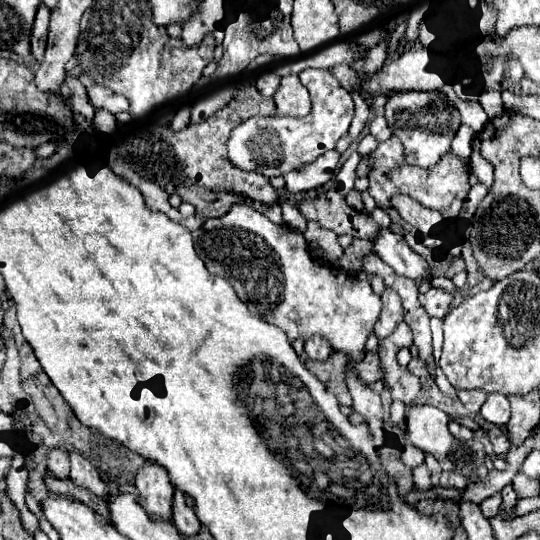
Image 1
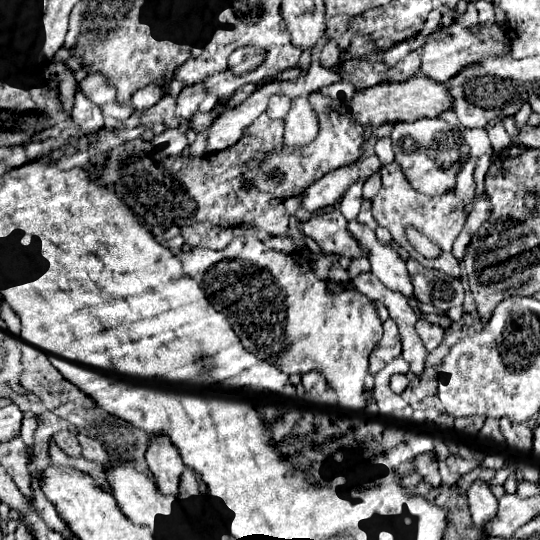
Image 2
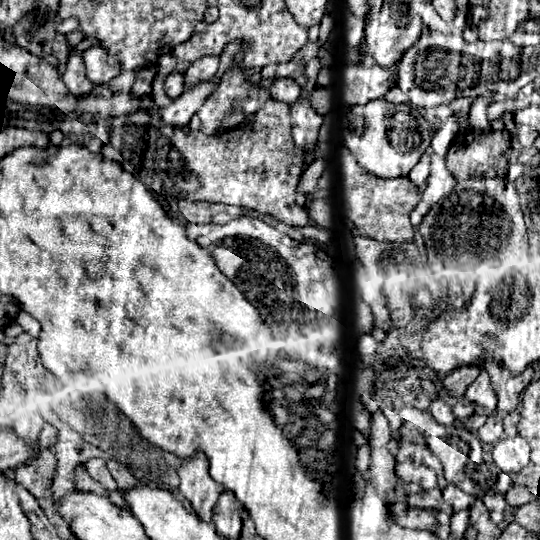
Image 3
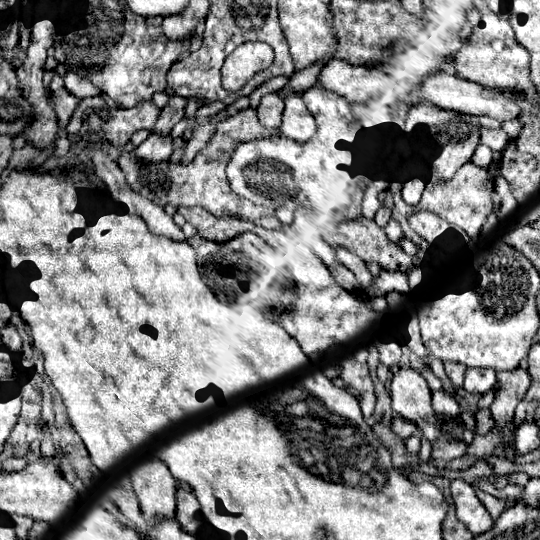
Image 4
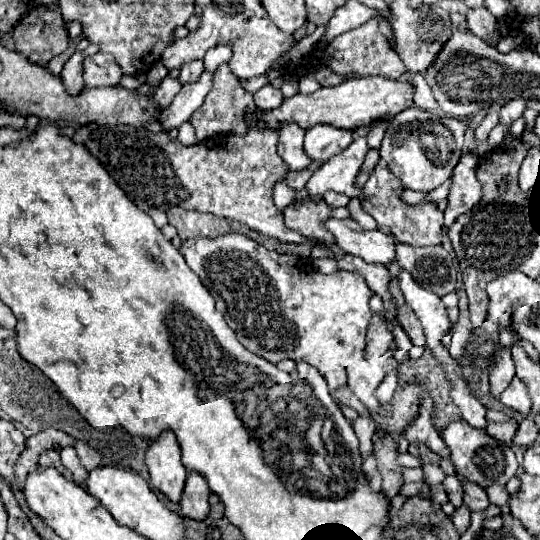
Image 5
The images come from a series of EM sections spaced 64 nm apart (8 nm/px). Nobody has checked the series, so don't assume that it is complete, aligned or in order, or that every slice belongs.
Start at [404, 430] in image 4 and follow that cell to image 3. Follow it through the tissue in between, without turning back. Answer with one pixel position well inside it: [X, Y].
[412, 472]

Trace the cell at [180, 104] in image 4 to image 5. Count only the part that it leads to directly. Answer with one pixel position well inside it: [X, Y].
[190, 72]

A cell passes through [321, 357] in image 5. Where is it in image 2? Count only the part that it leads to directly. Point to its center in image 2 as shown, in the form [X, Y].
[278, 308]

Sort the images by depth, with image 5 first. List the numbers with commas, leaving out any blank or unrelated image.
5, 3, 2, 1, 4

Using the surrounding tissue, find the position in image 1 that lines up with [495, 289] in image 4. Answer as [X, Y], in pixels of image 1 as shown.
[512, 321]

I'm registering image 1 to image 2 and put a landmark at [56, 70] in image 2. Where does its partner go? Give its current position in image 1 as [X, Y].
[71, 75]

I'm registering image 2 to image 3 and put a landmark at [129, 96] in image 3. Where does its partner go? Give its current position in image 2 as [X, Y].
[132, 117]

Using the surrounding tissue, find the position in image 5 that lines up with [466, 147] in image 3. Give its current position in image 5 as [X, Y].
[495, 158]

